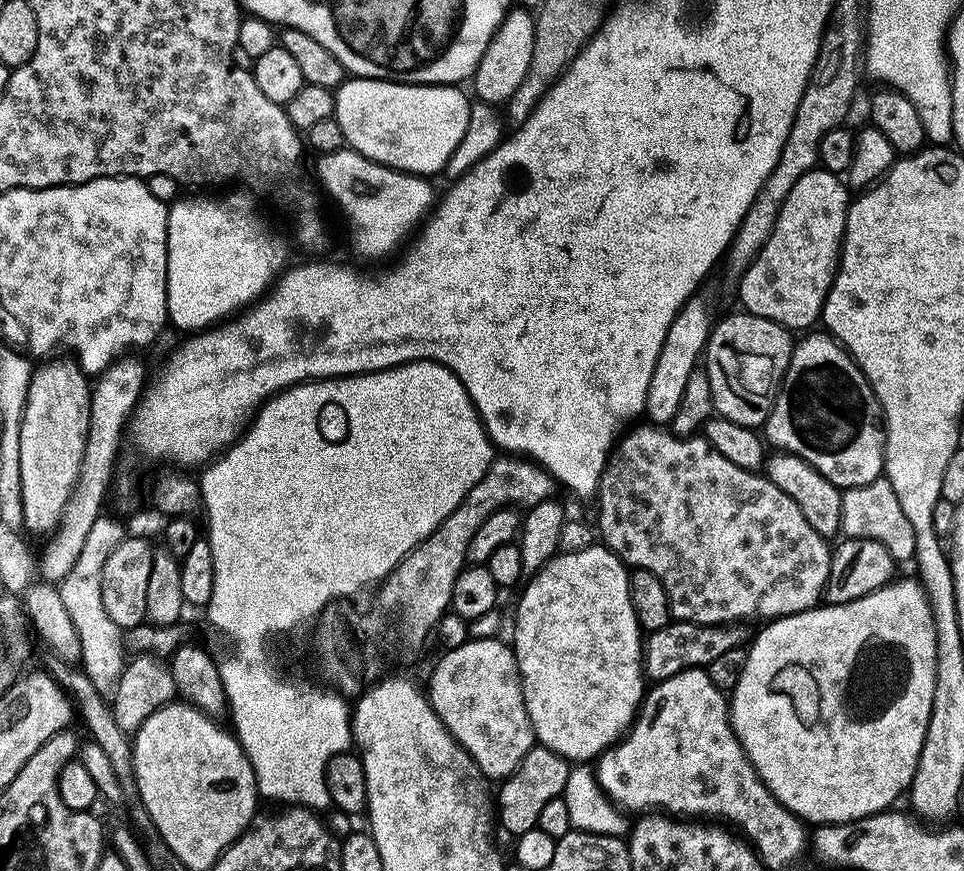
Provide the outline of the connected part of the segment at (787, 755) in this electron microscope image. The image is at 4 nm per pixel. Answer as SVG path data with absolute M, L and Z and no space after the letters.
M915 579L902 580L893 582L887 588L878 590L858 602L839 606L817 606L811 612L800 612L797 616L786 616L771 621L765 627L768 629L753 642L752 649L748 652L748 661L744 664L744 673L736 684L736 693L731 693L732 729L736 731L744 753L750 758L750 762L756 767L756 773L772 791L774 798L778 798L782 806L786 806L809 825L853 824L855 820L864 820L867 816L889 811L895 805L892 803L903 792L905 795L911 789L916 777L922 746L926 742L934 710L938 642L935 616L928 595L924 593L923 584Z

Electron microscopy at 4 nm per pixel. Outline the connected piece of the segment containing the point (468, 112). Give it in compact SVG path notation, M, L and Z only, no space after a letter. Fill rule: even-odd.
M352 78L336 92L334 118L342 126L342 134L351 151L360 153L367 160L372 160L383 168L393 168L395 172L433 178L432 176L447 169L454 150L458 150L458 146L462 146L462 138L466 138L474 104L473 101L468 101L464 90L460 86L421 86L387 80Z

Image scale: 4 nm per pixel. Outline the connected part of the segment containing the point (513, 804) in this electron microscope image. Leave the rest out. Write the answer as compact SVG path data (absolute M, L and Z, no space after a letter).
M537 746L526 754L522 766L514 775L499 785L500 800L498 796L498 824L512 835L519 838L522 834L530 834L530 830L539 828L542 810L550 806L550 802L561 799L570 782L573 765L562 759L554 750Z

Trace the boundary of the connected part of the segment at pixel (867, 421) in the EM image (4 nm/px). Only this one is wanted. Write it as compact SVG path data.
M808 334L804 341L795 345L792 361L788 367L788 372L784 376L784 386L780 390L780 395L776 397L776 409L772 411L766 425L766 440L773 449L779 450L784 454L791 454L802 458L810 466L814 466L821 474L823 474L834 487L847 490L850 488L861 488L867 484L872 484L875 480L881 479L885 475L884 470L884 449L886 447L886 421L882 415L880 401L876 398L876 391L873 390L872 384L866 378L866 374L856 364L854 357L849 354L848 349L831 334L823 334L824 336L812 336L816 334Z

